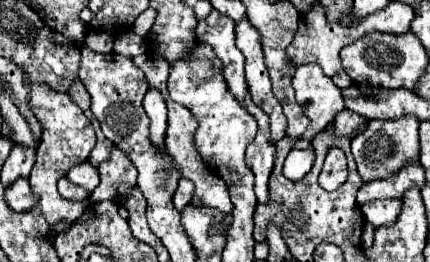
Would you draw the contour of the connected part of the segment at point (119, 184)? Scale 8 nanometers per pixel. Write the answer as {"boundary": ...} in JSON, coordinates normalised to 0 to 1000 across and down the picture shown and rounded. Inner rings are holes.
{"boundary":[[[265,561],[260,599],[228,637],[233,653],[233,706],[209,737],[205,775],[233,775],[233,767],[270,767],[284,782],[284,760],[293,760],[293,729],[302,729],[307,706],[316,706],[316,653],[302,607],[284,576]]]}

